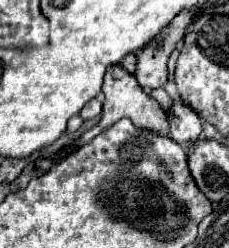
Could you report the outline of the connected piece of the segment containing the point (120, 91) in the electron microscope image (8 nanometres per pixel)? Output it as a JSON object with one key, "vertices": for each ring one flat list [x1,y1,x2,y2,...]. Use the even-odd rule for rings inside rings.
{"vertices":[[114,64,114,66,108,66,106,74,104,74,104,84,102,84,102,92,106,96,104,100,104,110,102,110,102,120,96,128,84,132,82,136,78,136,76,140,76,146,84,146,88,144,96,134,100,134,100,130,112,126,112,122,120,120,120,118,132,118,132,122,136,122,136,126,140,128,150,128,150,130,156,130,158,134,164,134,168,136,170,132,170,126,168,126,168,118,166,118,166,112,158,106,158,102,154,102,148,94,142,92,140,84,136,82,136,78,132,78,132,74,128,74,122,64]]}

